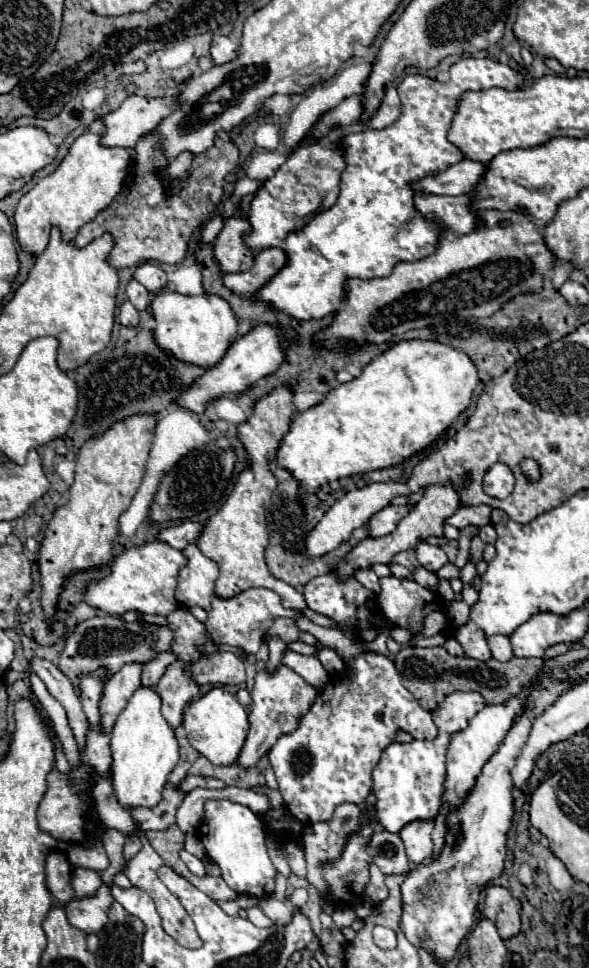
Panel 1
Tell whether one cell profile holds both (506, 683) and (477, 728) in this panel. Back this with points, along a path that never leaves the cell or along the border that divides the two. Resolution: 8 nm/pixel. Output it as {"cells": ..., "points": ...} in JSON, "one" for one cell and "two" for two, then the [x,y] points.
{"cells":"two","points":[[487,706],[506,704],[510,699],[512,699],[513,696],[517,695],[517,692],[521,691],[521,688],[527,687]]}

